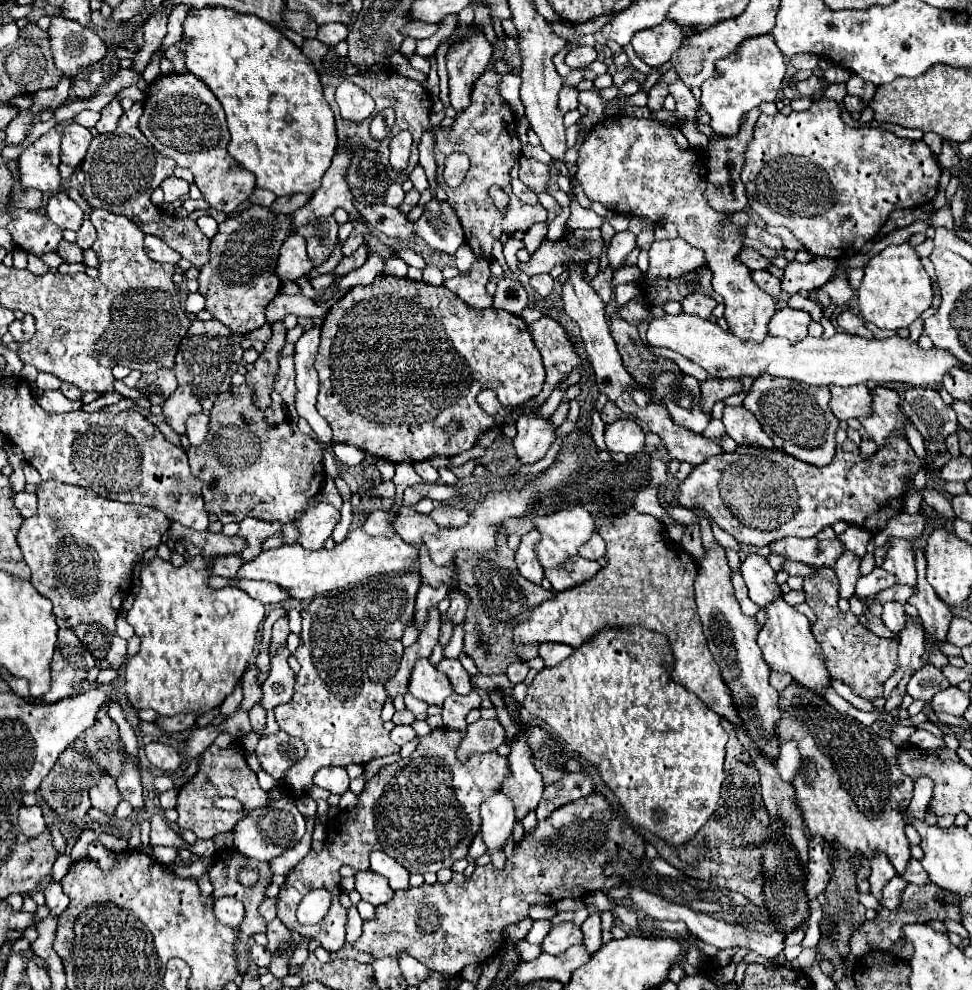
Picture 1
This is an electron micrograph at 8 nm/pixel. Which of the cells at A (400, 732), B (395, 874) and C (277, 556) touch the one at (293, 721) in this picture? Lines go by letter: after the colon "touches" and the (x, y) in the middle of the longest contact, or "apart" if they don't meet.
A: touches (392, 741)
B: apart
C: touches (340, 590)

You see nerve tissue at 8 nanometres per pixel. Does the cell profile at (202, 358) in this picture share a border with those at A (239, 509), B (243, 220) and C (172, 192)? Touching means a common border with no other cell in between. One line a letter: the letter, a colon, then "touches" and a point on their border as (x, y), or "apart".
A: touches (222, 392)
B: touches (228, 326)
C: apart

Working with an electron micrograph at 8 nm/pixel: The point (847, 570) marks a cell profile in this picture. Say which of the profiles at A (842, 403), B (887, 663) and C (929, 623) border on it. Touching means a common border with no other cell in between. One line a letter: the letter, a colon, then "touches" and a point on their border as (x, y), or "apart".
A: apart
B: touches (837, 582)
C: apart

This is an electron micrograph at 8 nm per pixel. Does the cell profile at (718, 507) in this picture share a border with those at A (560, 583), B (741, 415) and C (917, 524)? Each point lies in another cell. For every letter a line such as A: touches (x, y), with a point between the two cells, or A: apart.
A: apart
B: touches (755, 445)
C: touches (889, 521)

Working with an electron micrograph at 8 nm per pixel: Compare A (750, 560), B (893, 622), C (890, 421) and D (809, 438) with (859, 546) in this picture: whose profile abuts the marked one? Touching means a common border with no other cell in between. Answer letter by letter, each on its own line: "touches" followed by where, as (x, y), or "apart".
A: apart
B: apart
C: apart
D: apart

